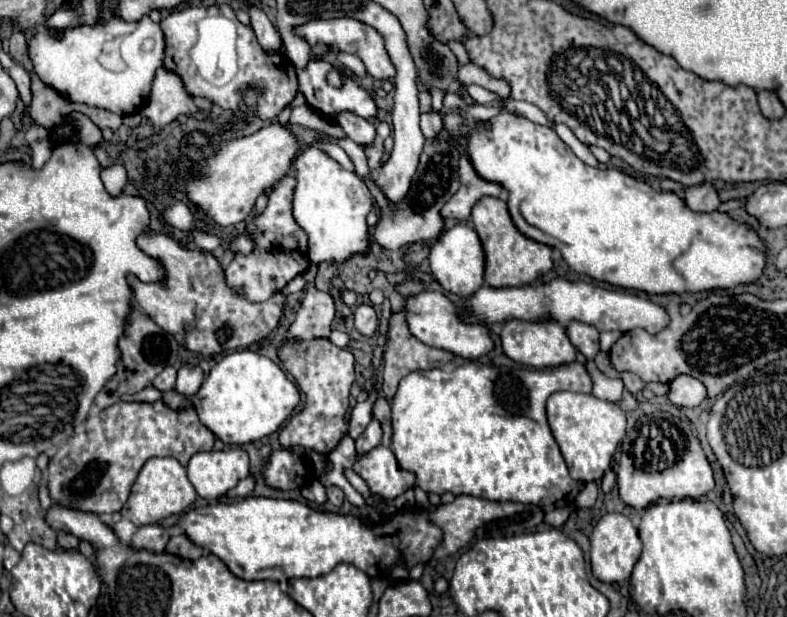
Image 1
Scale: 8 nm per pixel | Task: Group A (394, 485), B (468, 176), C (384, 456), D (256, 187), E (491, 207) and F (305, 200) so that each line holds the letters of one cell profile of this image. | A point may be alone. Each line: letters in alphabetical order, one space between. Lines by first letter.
A C
B
D
E
F

